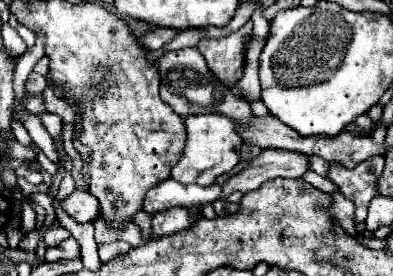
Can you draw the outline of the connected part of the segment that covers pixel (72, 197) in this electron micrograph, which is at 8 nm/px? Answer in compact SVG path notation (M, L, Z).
M81 190L69 194L65 200L61 200L59 206L77 222L91 222L99 214L99 202L89 192Z

